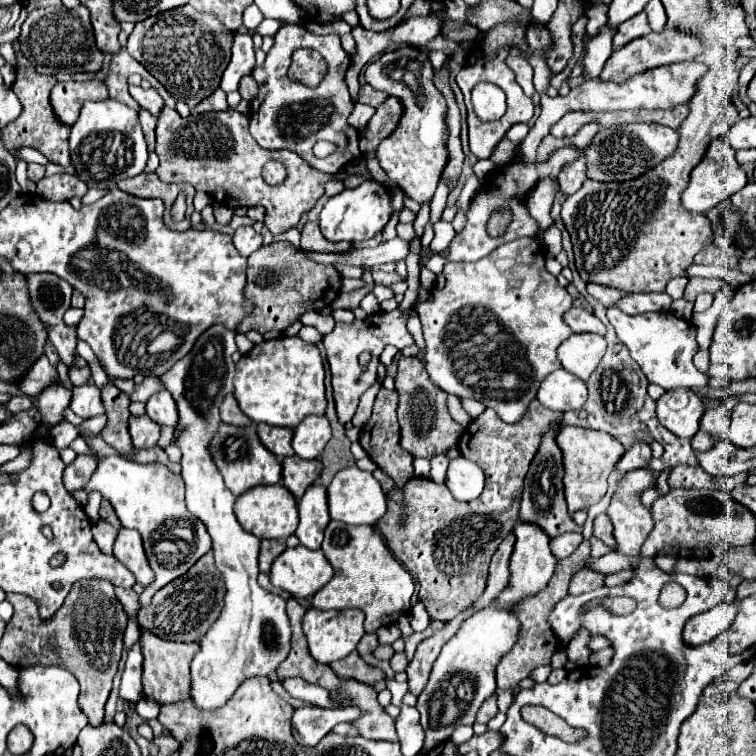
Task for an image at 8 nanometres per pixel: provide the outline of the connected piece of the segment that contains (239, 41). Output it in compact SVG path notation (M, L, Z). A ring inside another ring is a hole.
M235 31L235 43L233 43L233 57L231 63L227 65L223 79L221 79L221 89L225 93L237 91L241 77L249 75L255 67L255 51L253 51L253 41L247 33Z

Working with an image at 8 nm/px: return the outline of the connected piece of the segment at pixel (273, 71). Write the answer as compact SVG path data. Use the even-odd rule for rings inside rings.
M285 25L275 35L275 45L267 53L265 63L253 71L255 81L259 83L259 95L251 101L251 135L263 149L289 149L295 151L299 157L303 157L311 167L323 171L323 173L337 173L341 167L345 167L349 161L359 159L359 137L347 123L349 113L353 111L353 103L345 81L346 70L351 59L339 41L339 35L313 35L305 31L303 25ZM309 47L319 51L329 71L319 87L305 87L301 83L295 83L287 77L291 55L293 51ZM317 141L331 141L337 145L335 153L331 153L325 159L313 157L313 145Z

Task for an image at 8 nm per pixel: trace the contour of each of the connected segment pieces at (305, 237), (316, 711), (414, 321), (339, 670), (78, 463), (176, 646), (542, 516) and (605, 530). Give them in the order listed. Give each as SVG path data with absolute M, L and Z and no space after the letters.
M305 223L301 231L301 249L305 251L317 251L317 253L347 253L353 249L351 243L329 243L323 233L319 231L317 223Z
M297 707L293 711L291 723L293 723L293 737L299 745L315 747L339 721L355 721L355 717L361 715L361 709L357 707L345 707L345 709L323 709L323 707Z
M417 312L410 317L407 328L409 332L412 334L415 339L415 343L418 347L423 347L425 345L425 341L423 338L422 326Z
M355 651L349 653L349 657L345 657L341 661L333 661L333 665L329 665L329 667L335 671L335 675L339 679L355 679L355 681L361 681L367 685L373 685L373 683L385 679L385 675L379 669L363 663L363 659Z
M77 455L63 473L65 489L69 489L69 493L83 489L85 481L89 481L89 477L93 475L93 469L97 469L97 459L93 455Z
M141 631L141 643L143 643L143 695L165 703L177 703L189 699L189 665L193 661L193 655L199 651L197 643L173 643L163 641L155 637L149 631Z
M555 423L543 435L541 445L531 461L529 473L525 477L525 491L521 501L521 521L539 525L549 537L557 537L557 533L567 533L567 531L579 531L579 527L573 523L571 515L567 513L567 503L563 497L563 453L555 441L559 429L561 423Z
M605 513L595 517L595 537L599 537L605 545L615 549L615 539L613 539L613 525Z

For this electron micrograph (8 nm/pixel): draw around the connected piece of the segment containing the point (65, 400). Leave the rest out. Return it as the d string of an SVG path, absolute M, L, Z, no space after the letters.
M51 385L39 395L39 413L41 421L57 425L63 419L63 411L69 407L71 389L63 385Z

